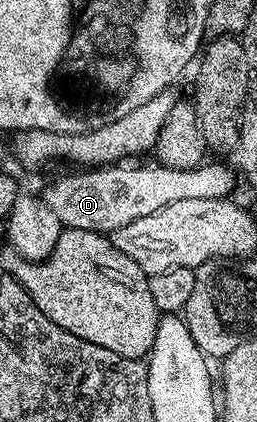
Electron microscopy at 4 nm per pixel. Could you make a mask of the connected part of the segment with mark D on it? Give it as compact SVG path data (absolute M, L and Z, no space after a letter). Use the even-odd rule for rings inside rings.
M216 162L201 164L195 170L186 168L170 168L153 164L153 166L132 166L136 164L107 164L99 168L90 168L85 172L76 172L66 178L52 182L42 191L42 197L50 212L58 216L58 220L69 230L99 230L111 232L132 224L134 220L142 220L142 216L150 216L150 212L158 212L158 208L166 208L166 204L175 204L178 200L214 200L227 198L233 192L237 171L231 165L222 166Z

